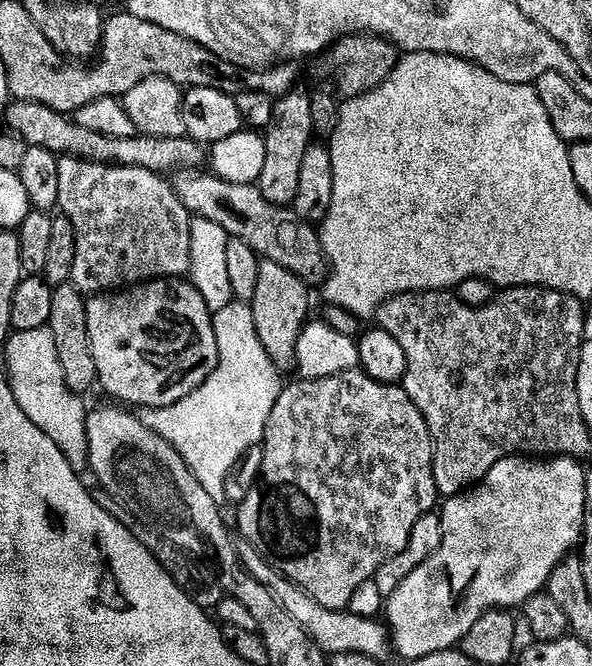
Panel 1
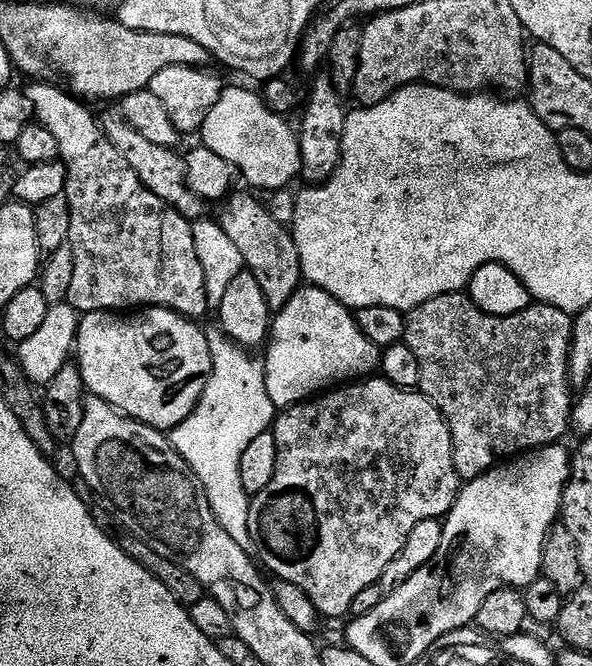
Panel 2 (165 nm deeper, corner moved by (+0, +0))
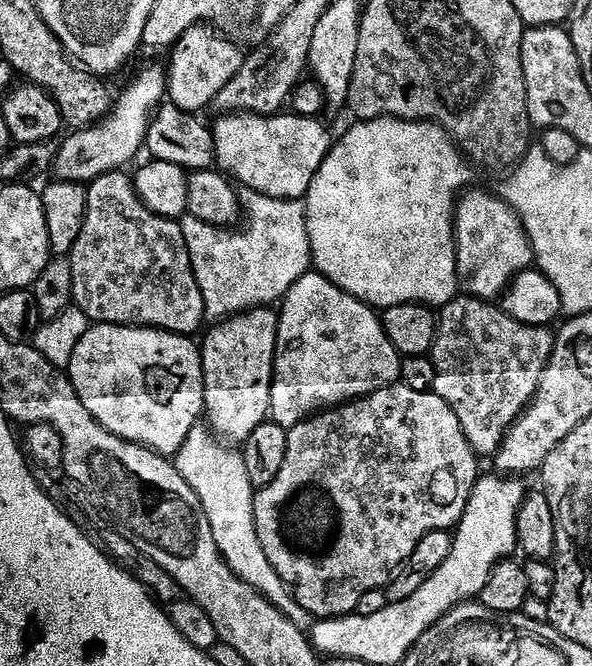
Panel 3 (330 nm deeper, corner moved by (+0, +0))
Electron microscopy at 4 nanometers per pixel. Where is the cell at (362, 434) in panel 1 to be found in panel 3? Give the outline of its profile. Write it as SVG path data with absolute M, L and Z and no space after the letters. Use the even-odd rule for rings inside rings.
M397 382L368 396L361 396L359 400L349 400L346 404L317 412L298 426L288 429L286 462L282 462L278 478L274 478L270 486L256 492L256 529L266 550L266 558L270 558L270 566L278 570L282 582L286 582L286 586L292 591L293 598L313 618L335 618L355 613L355 607L361 597L371 591L387 589L410 558L410 554L414 554L414 546L418 546L418 542L422 542L426 534L455 529L470 502L470 494L476 481L482 475L479 463L481 464L481 461L475 450L470 446L470 442L466 442L466 434L462 434L462 422L458 422L458 414L454 414L454 410L450 410L450 406L446 406L446 402L442 402L442 398L438 398L438 394L433 391L410 390L410 386Z

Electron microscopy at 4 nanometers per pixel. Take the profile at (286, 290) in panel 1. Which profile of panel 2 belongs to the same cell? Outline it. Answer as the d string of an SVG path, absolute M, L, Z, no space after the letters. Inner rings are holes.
M233 191L223 201L224 213L218 216L220 228L234 242L238 254L242 254L245 269L258 278L258 286L262 286L262 294L266 294L266 302L273 310L279 310L290 302L293 294L302 287L302 273L298 246L294 242L291 231L284 228L272 217L272 212L264 204L259 204L253 193Z

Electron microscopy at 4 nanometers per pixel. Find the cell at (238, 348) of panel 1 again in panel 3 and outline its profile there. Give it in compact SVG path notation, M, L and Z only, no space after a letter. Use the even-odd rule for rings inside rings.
M197 426L190 430L186 442L176 451L174 463L178 474L198 494L202 506L206 510L206 518L210 518L210 526L214 530L214 538L218 542L218 550L224 555L224 560L258 594L262 594L294 626L305 630L311 629L314 618L292 596L292 591L282 582L278 570L270 566L270 558L266 558L266 550L260 541L256 529L256 492L250 482L250 474L246 474L246 462L243 451L221 442L216 433L207 426Z

